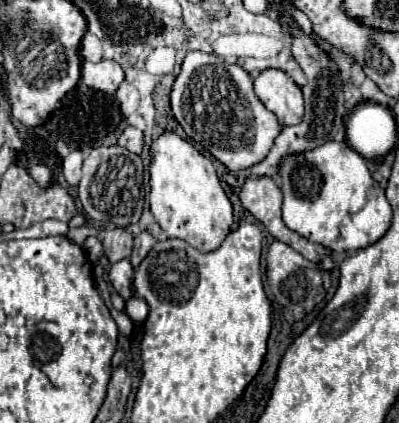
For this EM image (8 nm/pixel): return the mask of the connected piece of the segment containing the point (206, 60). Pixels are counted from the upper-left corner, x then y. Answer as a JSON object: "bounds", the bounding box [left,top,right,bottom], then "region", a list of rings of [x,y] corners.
{"bounds":[172,51,282,171],"region":[[[190,51],[172,87],[172,111],[186,135],[202,145],[230,171],[260,163],[274,145],[282,127],[252,89],[252,77],[240,67],[222,61],[214,53]]]}

